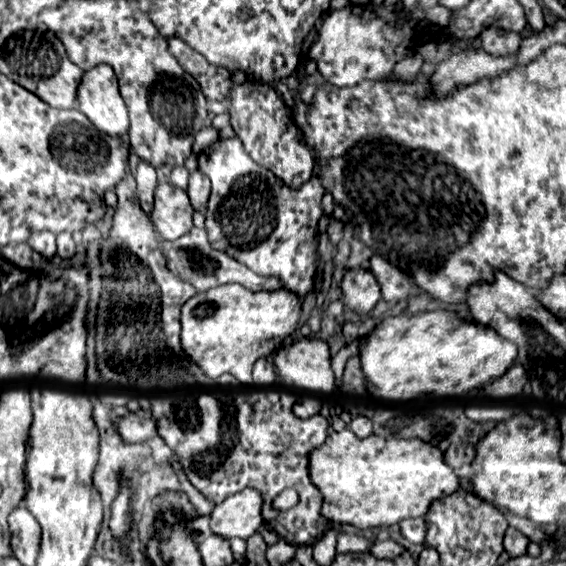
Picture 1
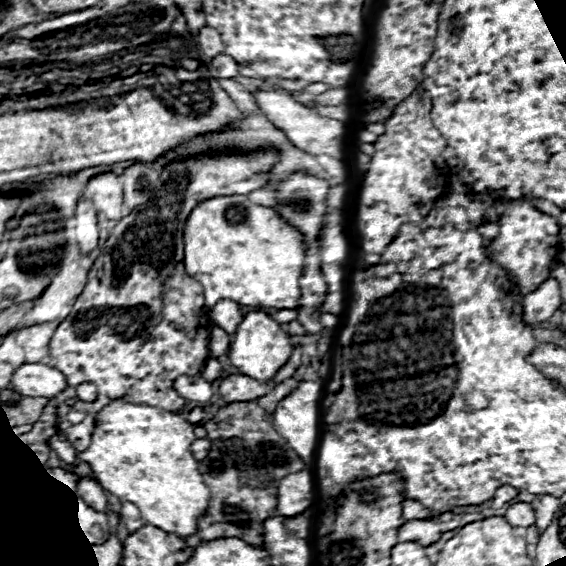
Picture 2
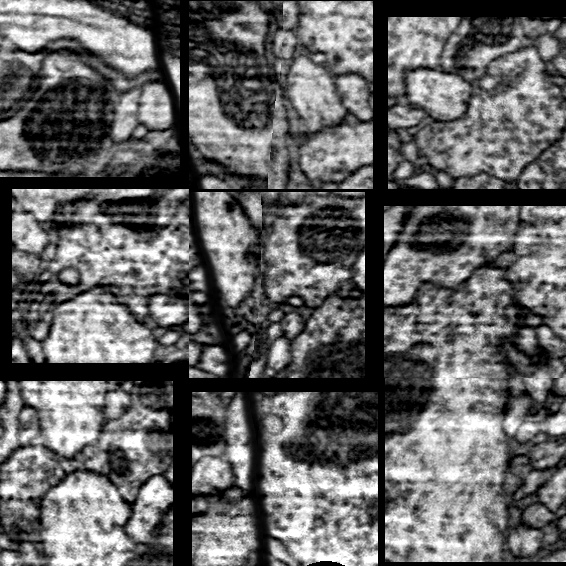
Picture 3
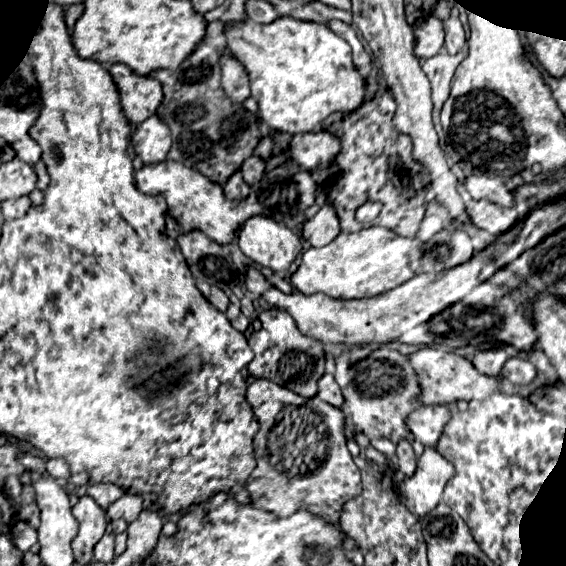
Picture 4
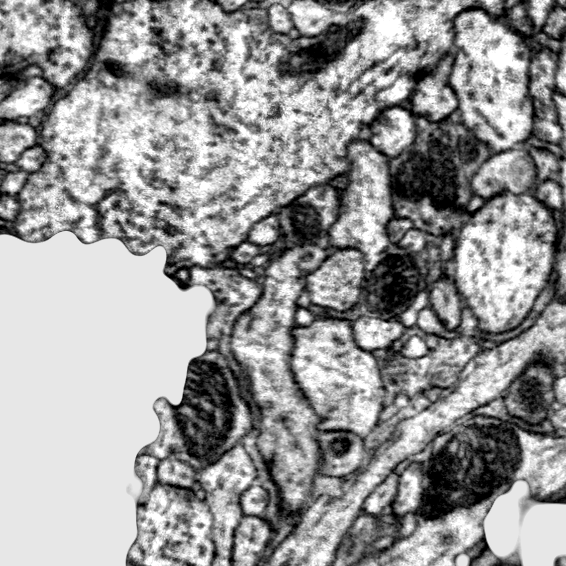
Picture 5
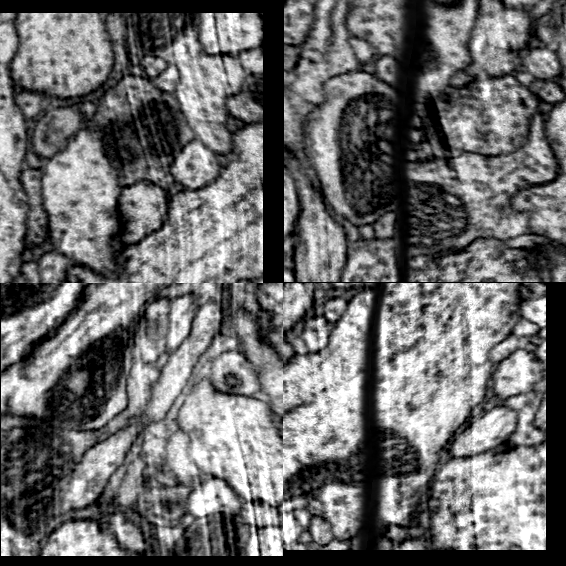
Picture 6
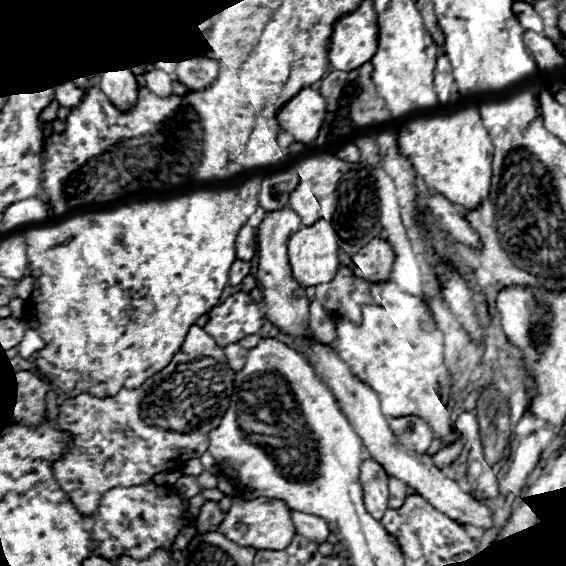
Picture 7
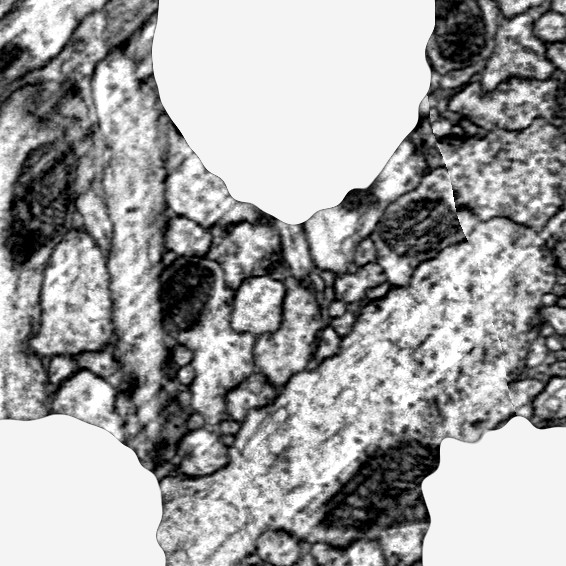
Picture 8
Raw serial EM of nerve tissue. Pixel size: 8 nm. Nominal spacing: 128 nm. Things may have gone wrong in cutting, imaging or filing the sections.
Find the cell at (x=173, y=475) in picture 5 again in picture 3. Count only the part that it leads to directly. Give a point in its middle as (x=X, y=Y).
(x=354, y=89)

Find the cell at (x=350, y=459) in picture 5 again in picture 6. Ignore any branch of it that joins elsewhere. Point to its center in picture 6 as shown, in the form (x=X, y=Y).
(x=233, y=374)

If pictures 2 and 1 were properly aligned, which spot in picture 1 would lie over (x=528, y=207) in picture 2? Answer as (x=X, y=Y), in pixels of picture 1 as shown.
(x=318, y=28)

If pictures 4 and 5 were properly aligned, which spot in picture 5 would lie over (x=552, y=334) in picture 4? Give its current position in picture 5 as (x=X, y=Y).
(x=282, y=556)

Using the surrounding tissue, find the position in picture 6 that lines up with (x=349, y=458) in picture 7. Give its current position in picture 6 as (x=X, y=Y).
(x=320, y=104)

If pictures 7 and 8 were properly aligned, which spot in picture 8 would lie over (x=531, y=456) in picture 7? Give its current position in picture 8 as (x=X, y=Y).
(x=119, y=21)

